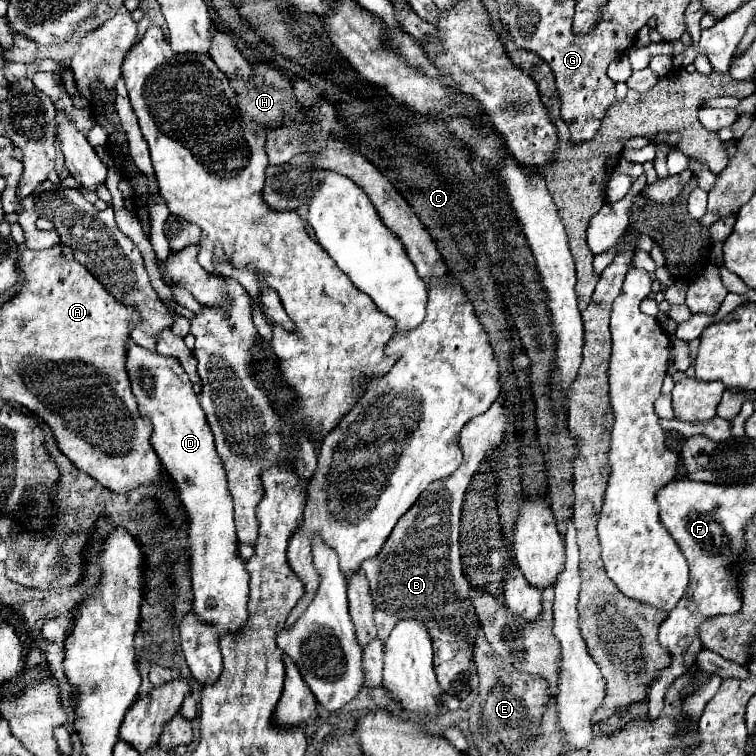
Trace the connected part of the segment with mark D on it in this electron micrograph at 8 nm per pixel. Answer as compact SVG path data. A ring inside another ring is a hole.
M130 337L126 341L126 371L132 393L138 399L140 417L152 423L150 443L180 489L180 499L188 509L194 609L198 617L212 623L218 633L238 631L248 617L248 573L244 569L244 561L236 555L238 537L234 533L234 509L204 409L196 399L190 379L182 373L182 365L174 361L174 357L164 357L156 351L144 349Z

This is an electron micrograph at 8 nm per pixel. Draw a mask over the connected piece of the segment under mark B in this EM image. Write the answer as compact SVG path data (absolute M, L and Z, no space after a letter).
M498 397L498 401L494 401L486 413L482 413L482 415L474 417L470 423L466 423L460 433L460 441L458 441L458 445L464 453L460 467L452 475L430 483L426 487L426 491L422 491L422 495L418 497L416 505L412 505L400 517L394 531L390 533L388 541L382 545L380 553L362 563L362 569L366 571L366 577L370 581L374 605L378 609L396 613L398 617L420 617L422 621L426 621L426 627L430 629L430 635L434 641L434 671L436 671L438 683L448 695L454 695L458 699L468 697L478 681L474 667L470 665L470 641L474 641L474 625L478 625L478 617L476 617L474 607L468 599L471 585L462 573L462 555L460 555L460 543L458 543L460 509L462 509L466 487L468 487L472 475L478 471L480 461L488 453L492 453L492 449L502 441L506 421L508 421L508 415L502 405L502 397Z

